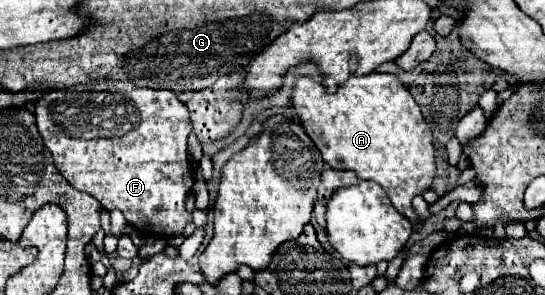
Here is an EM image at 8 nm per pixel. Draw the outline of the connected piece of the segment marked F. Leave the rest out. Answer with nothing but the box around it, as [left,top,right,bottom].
[35,81,193,237]

